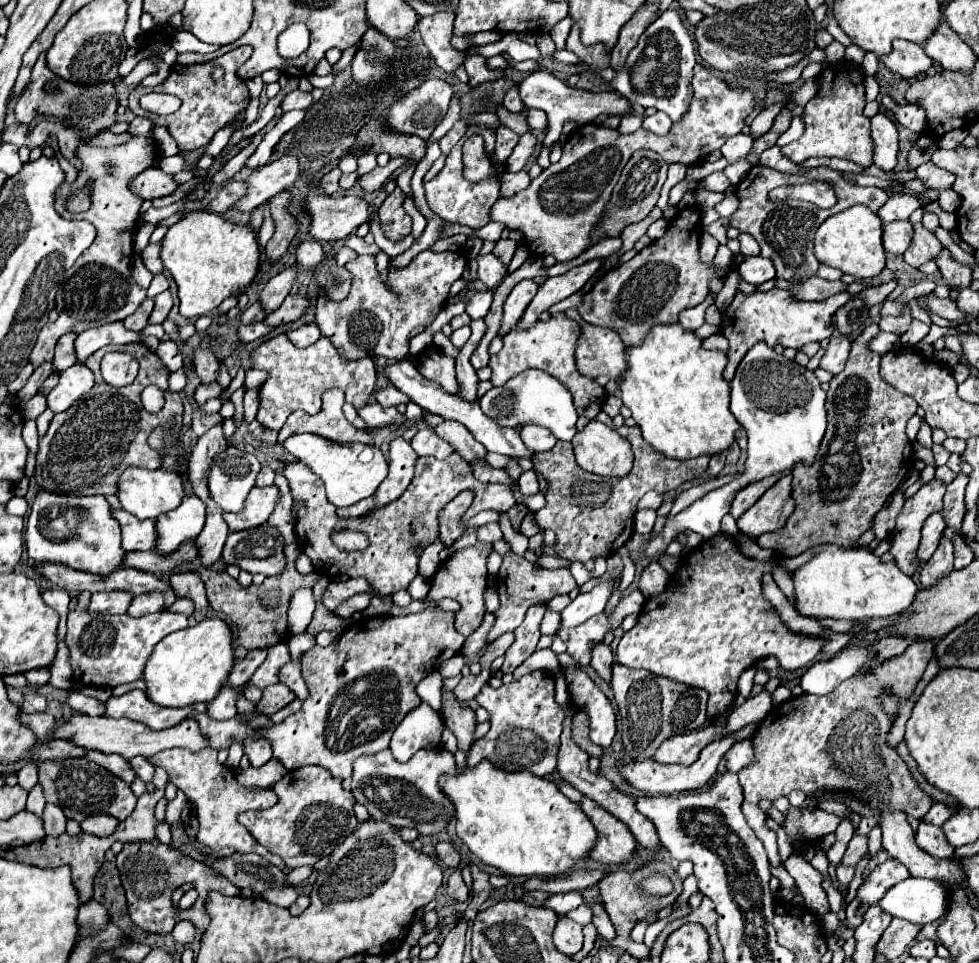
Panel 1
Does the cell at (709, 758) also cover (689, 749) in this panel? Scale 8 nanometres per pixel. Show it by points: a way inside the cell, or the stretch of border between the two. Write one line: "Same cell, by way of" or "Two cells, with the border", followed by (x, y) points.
Two cells, with the border (666, 764), (690, 766), (695, 763), (695, 760), (698, 760), (702, 749), (706, 745), (725, 736)

